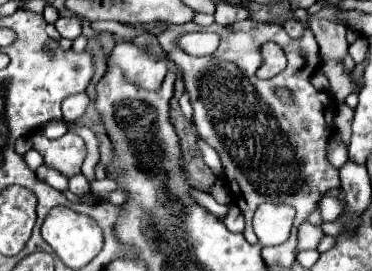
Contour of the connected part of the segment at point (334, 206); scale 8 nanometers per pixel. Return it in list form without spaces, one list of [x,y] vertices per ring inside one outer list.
[[[323,197],[321,203],[319,203],[319,209],[321,209],[321,217],[325,221],[337,219],[341,215],[341,211],[343,211],[343,207],[341,207],[341,203],[339,203],[337,197]]]

